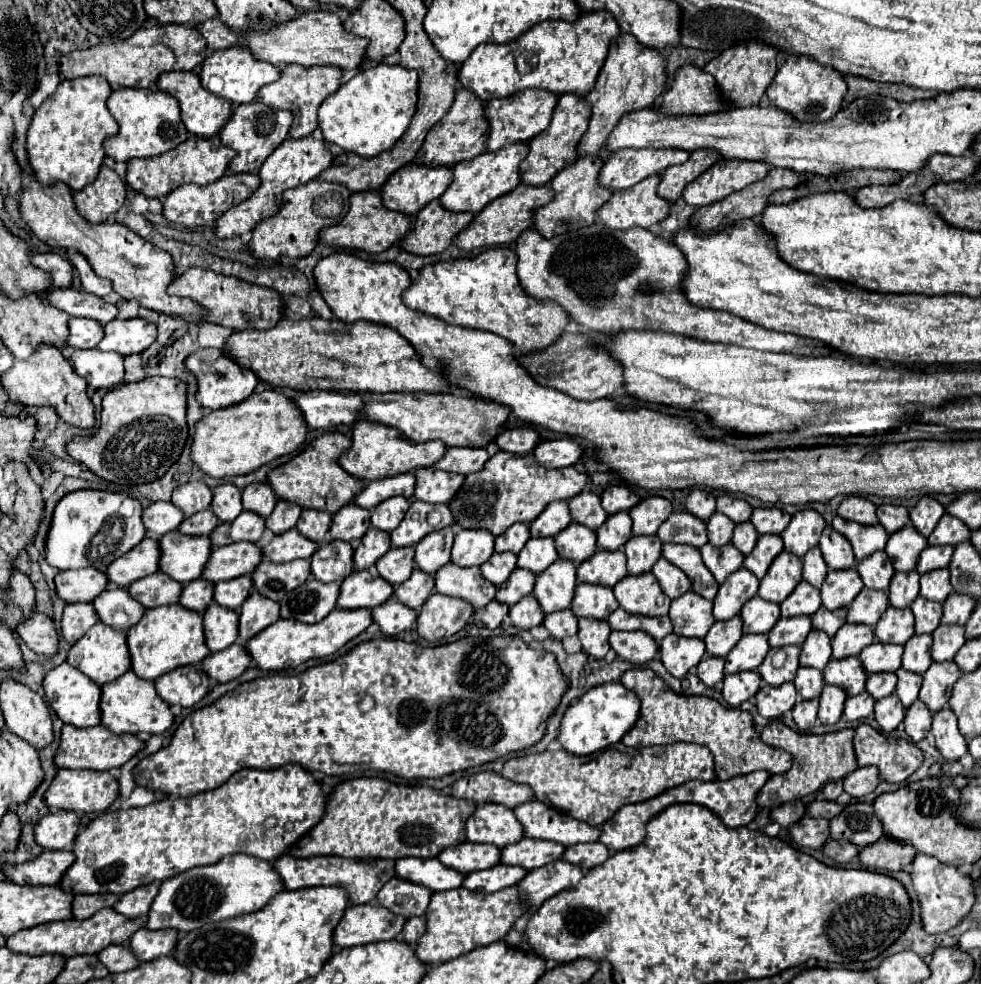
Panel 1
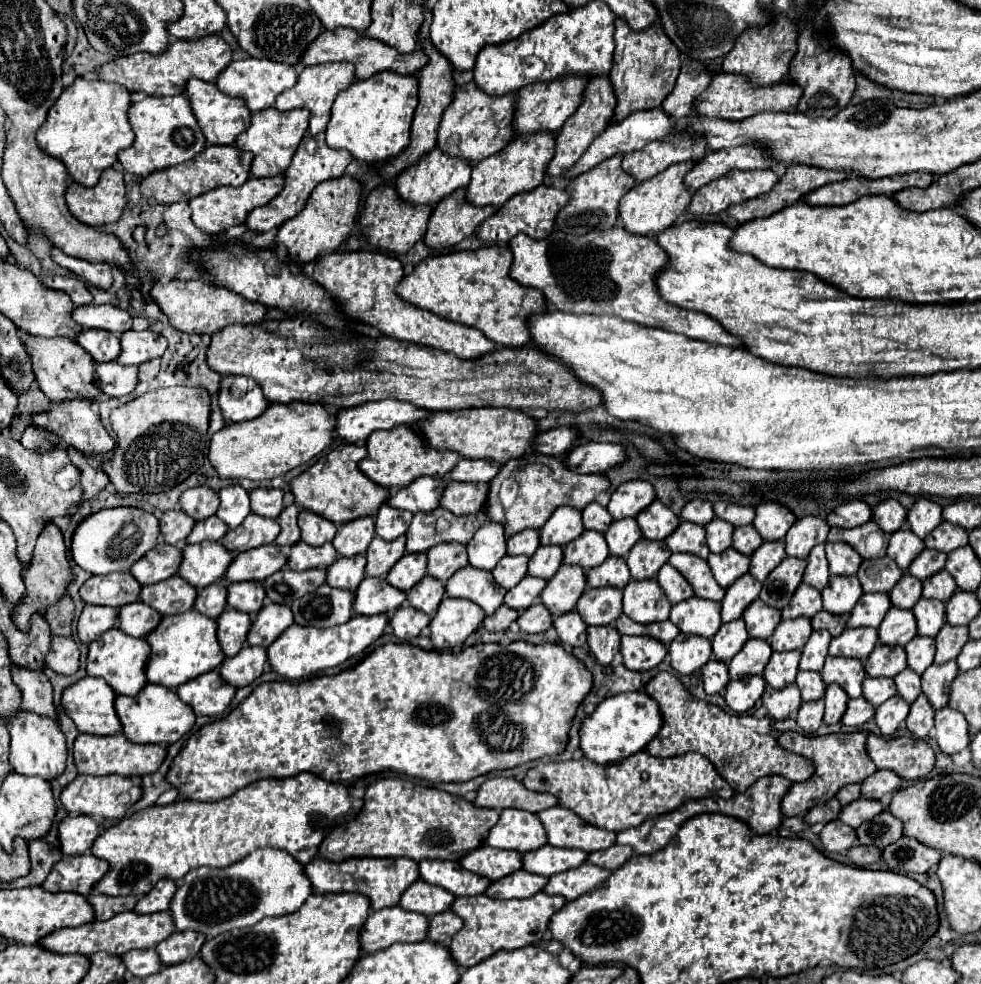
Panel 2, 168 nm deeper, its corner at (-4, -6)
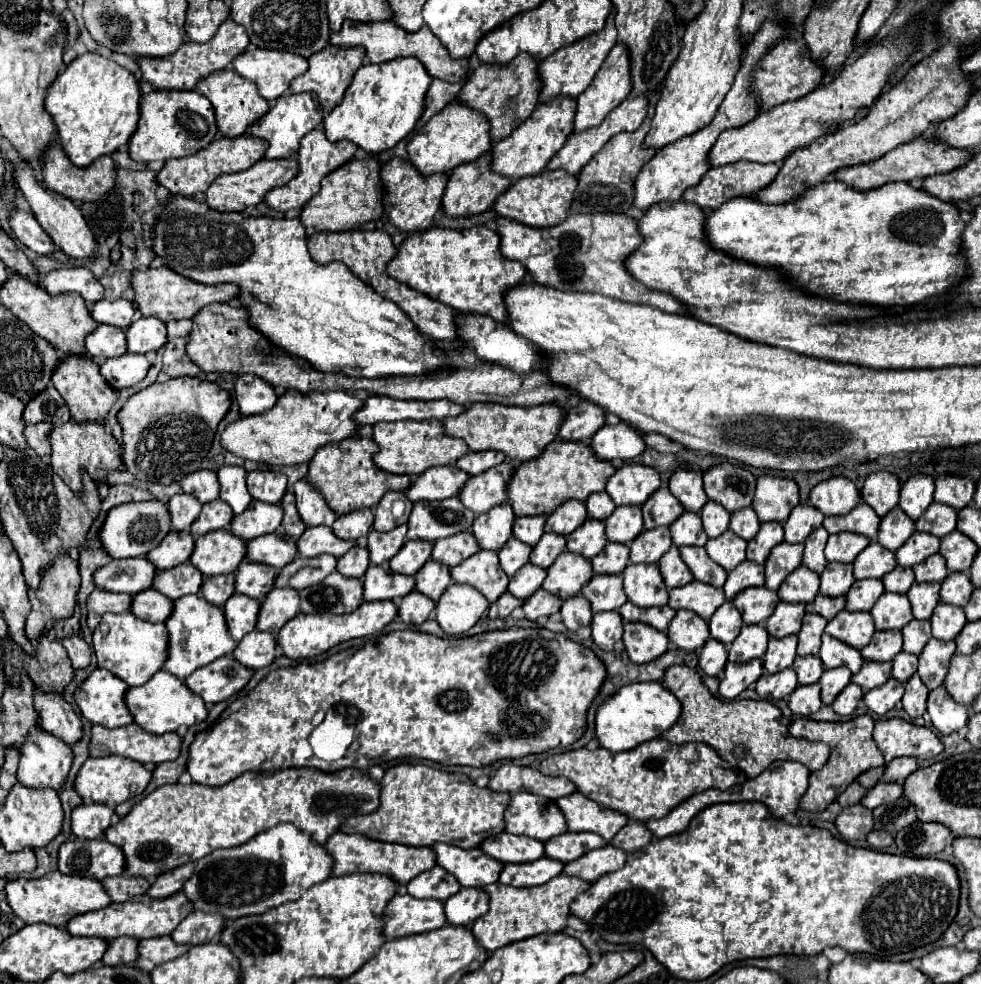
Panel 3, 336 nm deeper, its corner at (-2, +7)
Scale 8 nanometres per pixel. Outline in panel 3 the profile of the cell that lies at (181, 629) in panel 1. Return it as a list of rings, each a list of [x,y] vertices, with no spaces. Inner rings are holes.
[[[196,594],[182,596],[180,600],[174,602],[174,612],[166,620],[166,628],[170,634],[170,654],[168,662],[164,664],[164,670],[172,672],[180,680],[188,678],[196,668],[202,668],[214,662],[216,658],[230,654],[238,646],[238,642],[232,640],[232,636],[228,634],[224,610],[220,606],[206,602],[202,596]]]

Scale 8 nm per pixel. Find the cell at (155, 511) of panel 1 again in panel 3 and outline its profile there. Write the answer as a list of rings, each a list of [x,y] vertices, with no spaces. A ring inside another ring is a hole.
[[[176,494],[168,502],[168,510],[172,514],[172,530],[188,530],[192,522],[200,516],[202,504],[190,494]]]

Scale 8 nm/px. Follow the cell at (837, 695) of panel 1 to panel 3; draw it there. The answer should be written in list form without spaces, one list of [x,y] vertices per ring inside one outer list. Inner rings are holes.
[[[844,666],[826,670],[826,672],[820,676],[822,702],[824,702],[824,704],[832,704],[834,698],[850,684],[850,678],[852,678],[852,672],[850,672],[848,668],[844,668]]]

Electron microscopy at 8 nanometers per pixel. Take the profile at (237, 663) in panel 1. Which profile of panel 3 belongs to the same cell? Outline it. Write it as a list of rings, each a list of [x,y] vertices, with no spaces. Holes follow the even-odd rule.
[[[254,630],[240,640],[238,648],[234,650],[234,656],[242,664],[248,664],[248,668],[252,670],[270,666],[276,658],[276,636]]]

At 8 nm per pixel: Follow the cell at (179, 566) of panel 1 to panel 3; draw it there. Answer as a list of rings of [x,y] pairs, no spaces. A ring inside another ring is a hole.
[[[216,530],[196,540],[190,562],[206,576],[230,574],[238,570],[238,564],[246,556],[246,542],[230,530]]]

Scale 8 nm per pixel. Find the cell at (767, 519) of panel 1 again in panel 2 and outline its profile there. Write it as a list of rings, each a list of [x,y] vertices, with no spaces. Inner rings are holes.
[[[766,501],[756,507],[754,527],[758,529],[758,533],[764,541],[784,539],[788,529],[794,525],[794,521],[796,521],[796,517],[792,515],[792,511],[788,511],[786,507],[778,505],[778,503]]]

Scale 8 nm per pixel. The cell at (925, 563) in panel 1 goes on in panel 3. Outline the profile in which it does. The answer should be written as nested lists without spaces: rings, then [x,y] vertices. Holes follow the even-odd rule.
[[[914,532],[906,544],[896,550],[896,562],[900,566],[913,567],[924,562],[930,554],[936,554],[940,548],[940,538],[928,534],[928,532]]]

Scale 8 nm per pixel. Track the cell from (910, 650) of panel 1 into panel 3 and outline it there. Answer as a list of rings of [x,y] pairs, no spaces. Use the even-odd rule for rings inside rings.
[[[912,620],[902,628],[904,650],[910,654],[920,654],[926,642],[932,638],[930,620]]]

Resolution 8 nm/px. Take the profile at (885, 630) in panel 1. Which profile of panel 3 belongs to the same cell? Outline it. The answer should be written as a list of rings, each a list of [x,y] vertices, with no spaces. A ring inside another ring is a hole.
[[[884,592],[870,614],[874,618],[876,630],[900,630],[912,620],[910,600],[906,598],[906,594]]]

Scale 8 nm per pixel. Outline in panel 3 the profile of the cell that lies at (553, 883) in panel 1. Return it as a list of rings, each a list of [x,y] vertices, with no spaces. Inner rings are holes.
[[[608,844],[604,848],[598,848],[598,850],[592,850],[592,852],[580,856],[580,860],[568,862],[564,866],[564,874],[578,876],[588,882],[596,882],[600,876],[620,870],[626,864],[626,856],[628,854],[622,852],[620,848]]]

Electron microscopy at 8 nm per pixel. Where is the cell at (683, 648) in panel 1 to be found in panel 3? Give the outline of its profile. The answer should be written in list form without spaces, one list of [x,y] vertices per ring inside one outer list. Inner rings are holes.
[[[678,610],[666,634],[670,642],[674,642],[680,650],[686,650],[686,652],[694,652],[702,648],[702,644],[710,638],[708,622],[702,620],[692,610]]]

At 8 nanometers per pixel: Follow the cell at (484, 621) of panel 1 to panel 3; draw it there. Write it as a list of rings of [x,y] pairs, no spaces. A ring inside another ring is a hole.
[[[504,592],[504,594],[494,602],[494,604],[490,604],[488,616],[490,616],[490,618],[502,618],[502,620],[504,620],[504,618],[510,616],[510,612],[512,612],[514,608],[522,606],[522,602],[524,602],[524,600],[512,596],[510,592]]]

